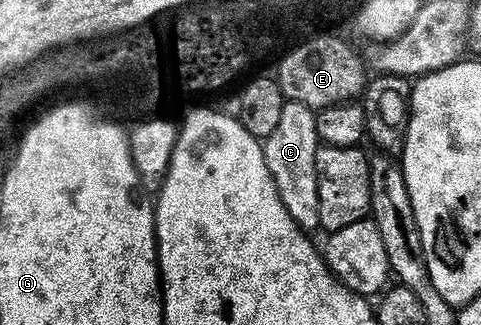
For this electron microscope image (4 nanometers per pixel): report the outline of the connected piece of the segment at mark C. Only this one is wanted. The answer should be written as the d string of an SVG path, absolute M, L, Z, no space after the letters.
M287 101L280 114L280 124L262 141L268 171L276 183L280 203L304 231L317 230L320 219L320 199L316 195L316 151L319 147L316 113L304 103Z

